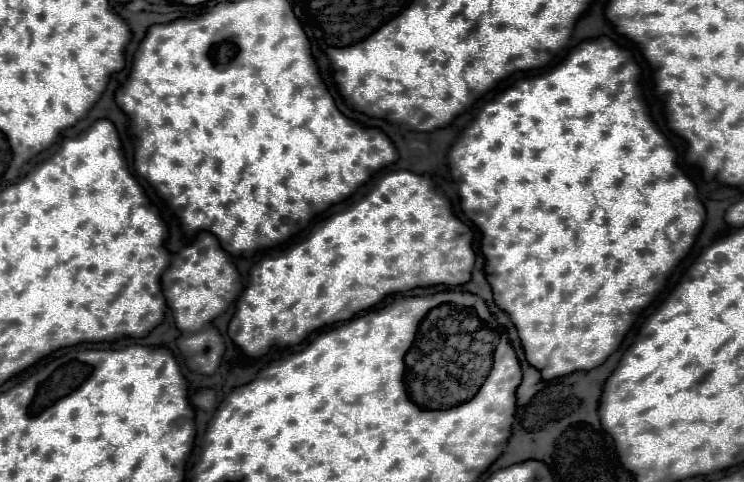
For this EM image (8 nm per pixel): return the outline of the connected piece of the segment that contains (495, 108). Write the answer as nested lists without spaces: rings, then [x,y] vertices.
[[[597,38],[595,42],[583,42],[579,44],[571,56],[567,60],[562,60],[558,65],[547,71],[543,75],[538,75],[537,78],[529,78],[529,80],[521,80],[515,87],[510,87],[505,92],[498,95],[494,100],[489,102],[481,114],[477,116],[477,120],[463,132],[463,136],[453,144],[451,148],[451,154],[449,154],[449,160],[451,160],[451,174],[453,178],[459,182],[459,196],[461,196],[461,210],[465,212],[465,216],[477,226],[477,230],[481,232],[481,254],[485,258],[485,278],[493,290],[493,300],[495,300],[495,306],[505,310],[511,318],[511,322],[515,324],[517,328],[517,334],[519,334],[519,340],[521,340],[521,346],[525,350],[525,360],[537,368],[543,376],[543,380],[553,380],[553,378],[561,378],[561,376],[567,376],[571,372],[577,372],[577,370],[593,370],[597,366],[601,366],[621,344],[623,336],[627,334],[627,330],[631,328],[637,312],[641,312],[655,296],[655,292],[659,290],[659,282],[657,280],[665,280],[669,270],[689,252],[689,248],[693,246],[695,242],[695,236],[699,232],[699,228],[703,226],[703,218],[705,218],[705,208],[703,204],[697,200],[697,188],[695,184],[691,182],[691,178],[677,166],[675,162],[677,154],[673,152],[673,148],[669,148],[665,136],[659,132],[659,128],[653,124],[653,120],[649,118],[647,114],[647,108],[641,100],[641,92],[639,92],[639,66],[633,58],[633,54],[627,50],[627,48],[621,48],[617,46],[615,42],[611,42],[609,38]]]

